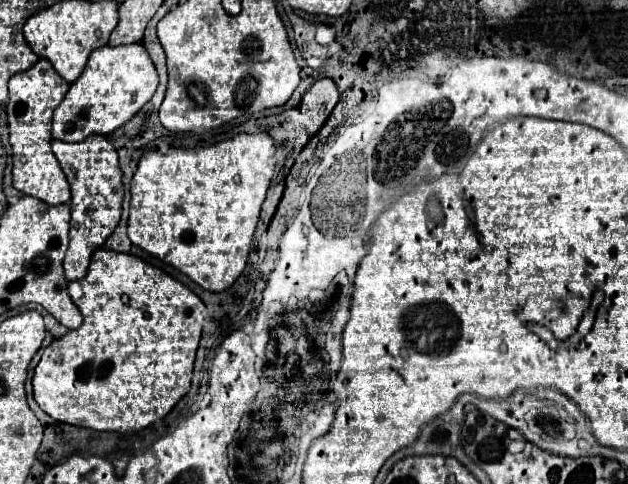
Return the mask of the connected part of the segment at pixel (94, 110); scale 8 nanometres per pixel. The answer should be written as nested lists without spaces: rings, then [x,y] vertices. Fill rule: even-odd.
[[[141,44],[97,48],[91,52],[81,78],[71,84],[67,96],[53,112],[53,138],[61,142],[81,142],[91,134],[111,134],[151,100],[157,82],[157,70]]]

